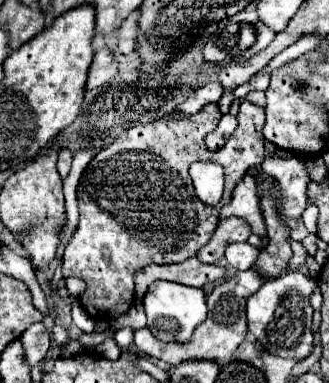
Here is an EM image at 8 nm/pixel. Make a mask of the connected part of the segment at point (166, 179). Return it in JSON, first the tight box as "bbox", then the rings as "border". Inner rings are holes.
{"bbox":[62,101,264,321],"border":[[[242,101],[238,113],[238,129],[226,141],[220,151],[210,153],[204,145],[204,137],[220,123],[218,103],[208,103],[196,115],[184,119],[158,119],[156,123],[138,125],[124,131],[110,147],[102,149],[86,167],[78,185],[78,209],[80,223],[72,241],[64,249],[62,273],[64,277],[78,277],[86,283],[86,293],[80,297],[86,313],[96,321],[112,321],[126,313],[134,301],[134,271],[152,263],[182,263],[204,247],[220,221],[220,209],[230,203],[236,183],[248,173],[250,167],[264,161],[264,109]],[[194,161],[214,161],[226,169],[226,191],[218,205],[208,207],[196,195],[188,175],[188,167]]]}

